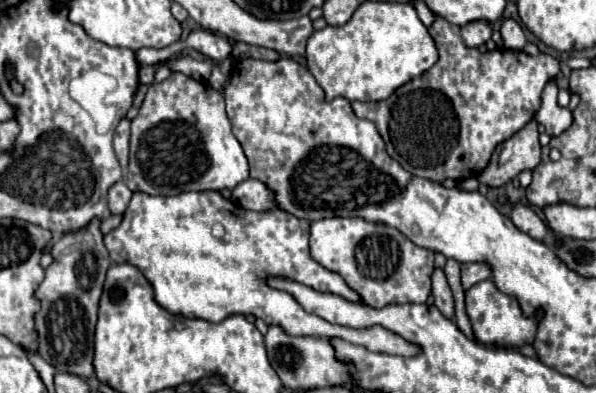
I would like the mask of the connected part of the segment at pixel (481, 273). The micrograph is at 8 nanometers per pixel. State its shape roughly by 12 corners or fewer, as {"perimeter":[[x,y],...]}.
{"perimeter":[[461,264],[461,284],[473,284],[491,278],[489,264]]}

